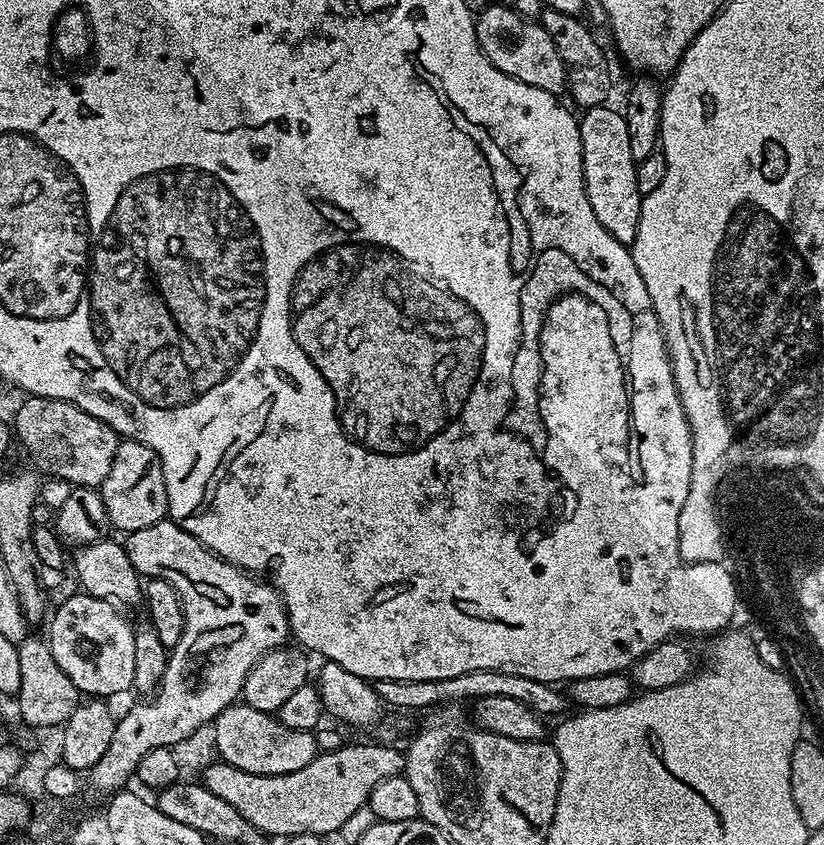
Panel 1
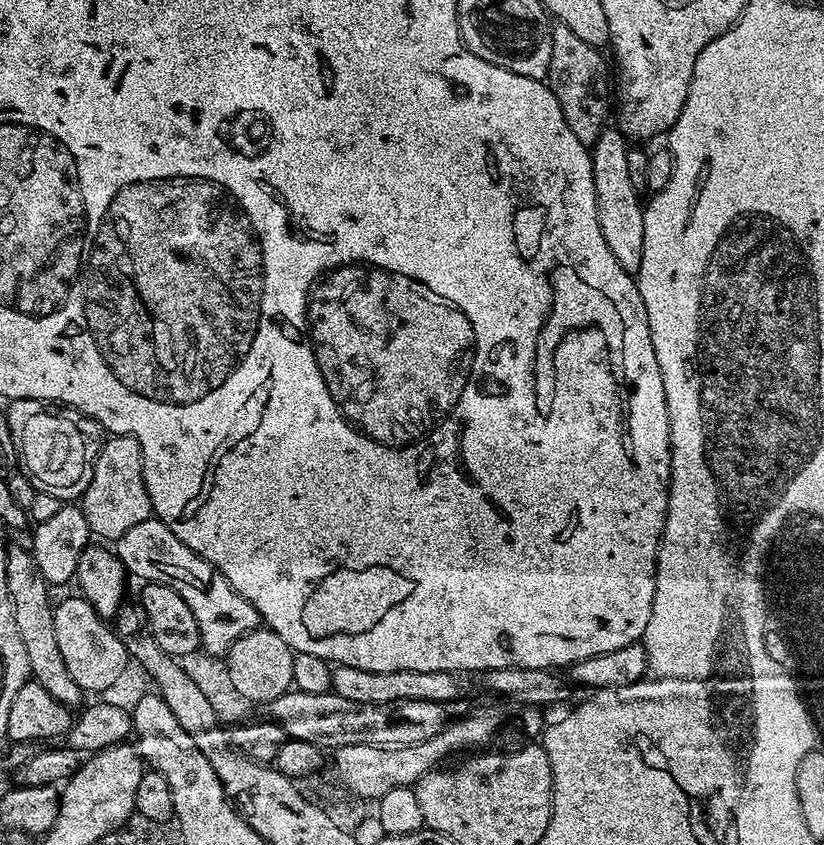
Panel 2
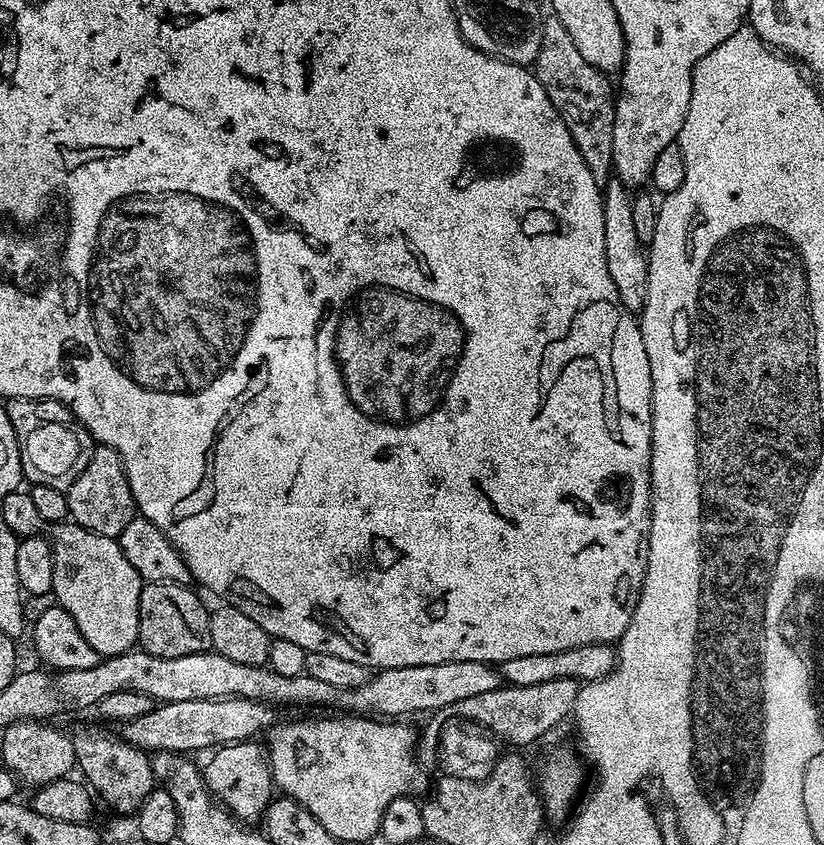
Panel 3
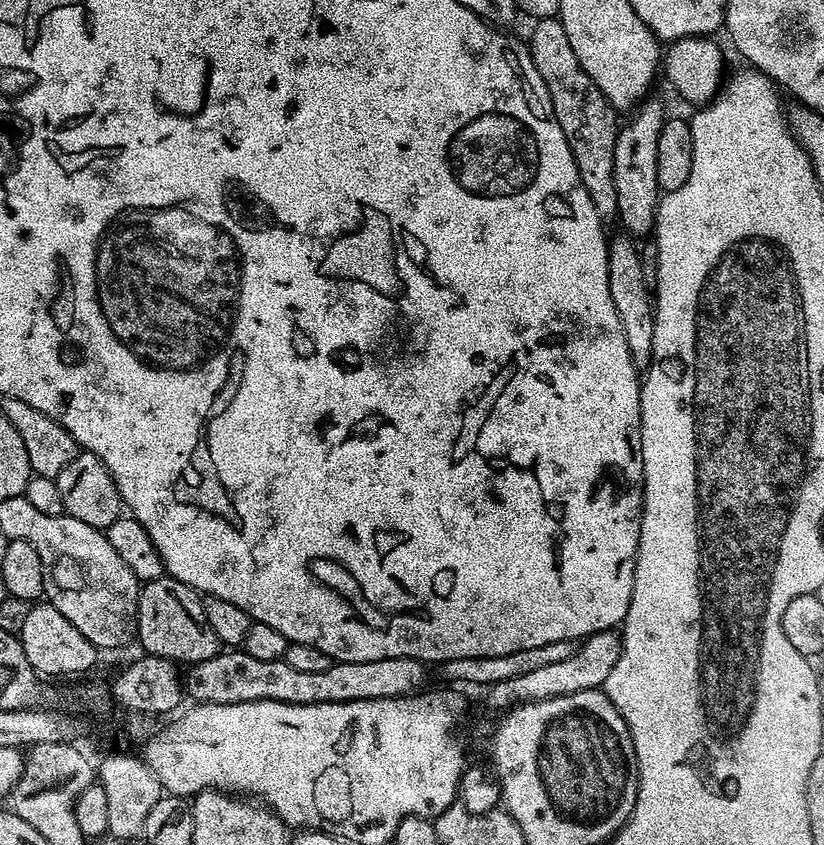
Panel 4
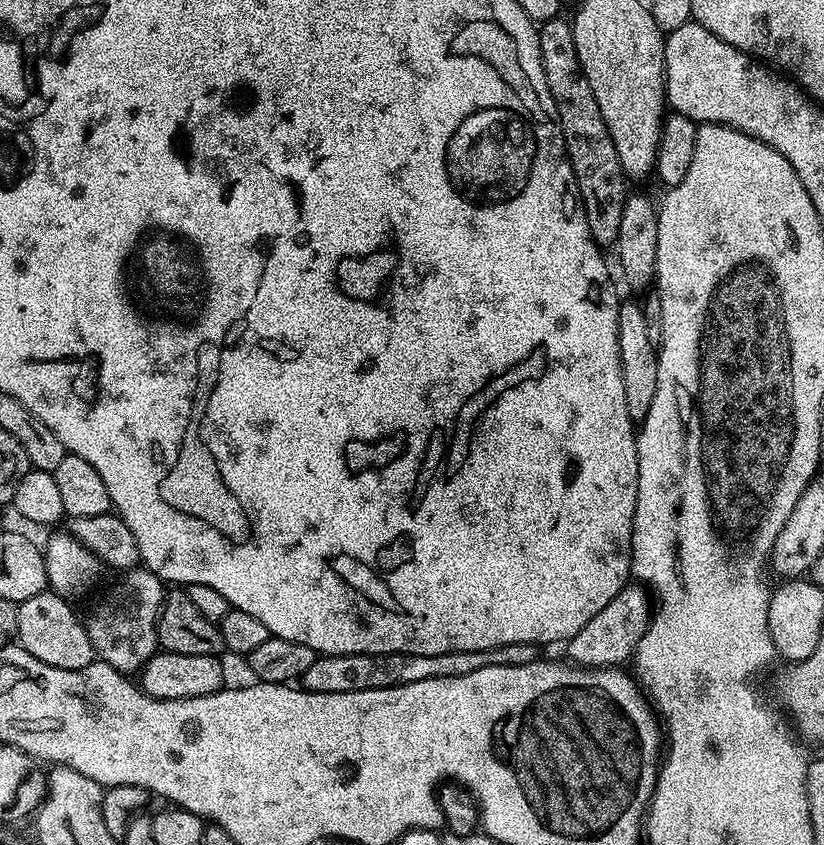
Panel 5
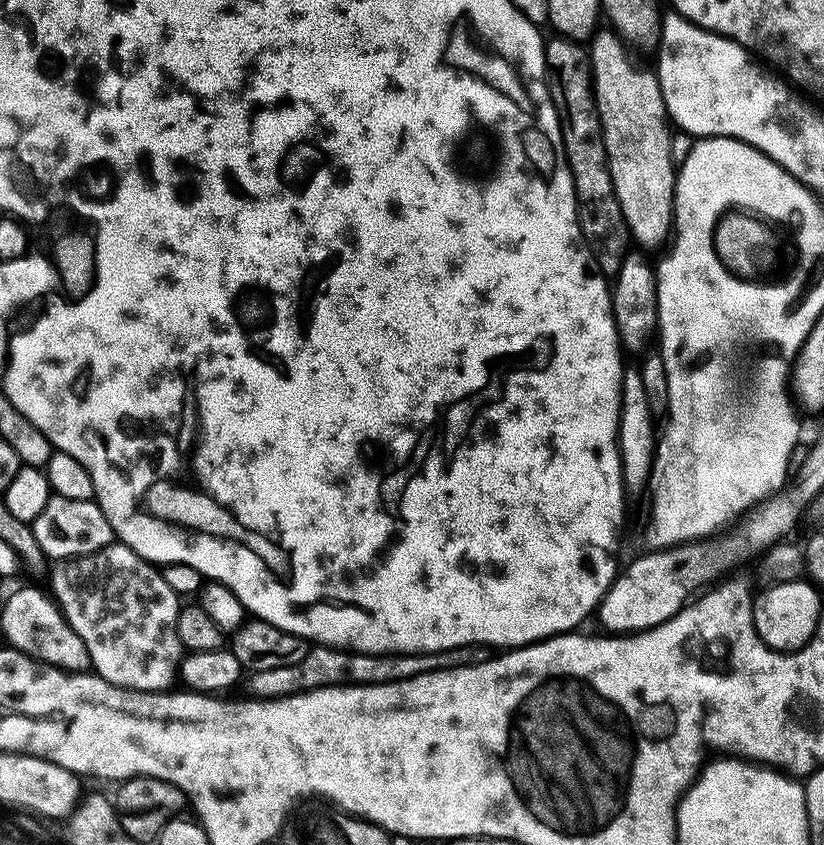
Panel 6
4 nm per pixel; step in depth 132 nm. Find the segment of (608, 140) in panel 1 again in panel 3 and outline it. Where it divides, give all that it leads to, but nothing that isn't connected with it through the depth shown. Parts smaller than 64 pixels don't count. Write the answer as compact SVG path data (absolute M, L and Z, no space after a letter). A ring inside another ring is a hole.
M612 178L603 185L604 229L606 230L606 270L610 270L610 278L614 282L614 290L618 290L618 298L627 312L639 314L644 310L648 293L648 254L642 242L638 242L634 231L633 211L631 210L633 193L625 188L619 180Z

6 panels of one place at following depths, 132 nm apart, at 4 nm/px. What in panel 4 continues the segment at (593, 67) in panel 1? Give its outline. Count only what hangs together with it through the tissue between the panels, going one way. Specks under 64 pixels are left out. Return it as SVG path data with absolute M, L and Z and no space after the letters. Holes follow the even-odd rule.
M560 19L536 20L533 25L532 37L527 37L526 43L534 70L538 70L550 94L552 112L558 126L562 126L562 134L566 134L566 142L570 146L570 154L574 154L574 166L578 166L582 186L586 186L586 194L590 194L590 202L594 202L594 210L598 210L601 221L608 222L608 219L616 216L618 206L618 190L614 190L617 109L613 108L606 94L594 86L590 74L582 70L582 62L578 62L570 46L570 38L566 38L566 26L562 26Z

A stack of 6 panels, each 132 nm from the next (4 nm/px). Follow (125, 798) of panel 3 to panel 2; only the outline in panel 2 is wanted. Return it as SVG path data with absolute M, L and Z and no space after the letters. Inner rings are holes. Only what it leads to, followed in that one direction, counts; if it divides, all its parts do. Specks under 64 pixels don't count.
M9 547L6 558L6 586L10 590L10 606L14 606L14 623L18 626L18 634L22 638L28 661L30 661L32 680L61 704L79 705L82 700L80 687L78 682L74 682L74 678L70 678L70 670L66 670L66 662L62 662L58 642L54 639L53 607L47 601L49 584L34 566L32 553L27 547Z

